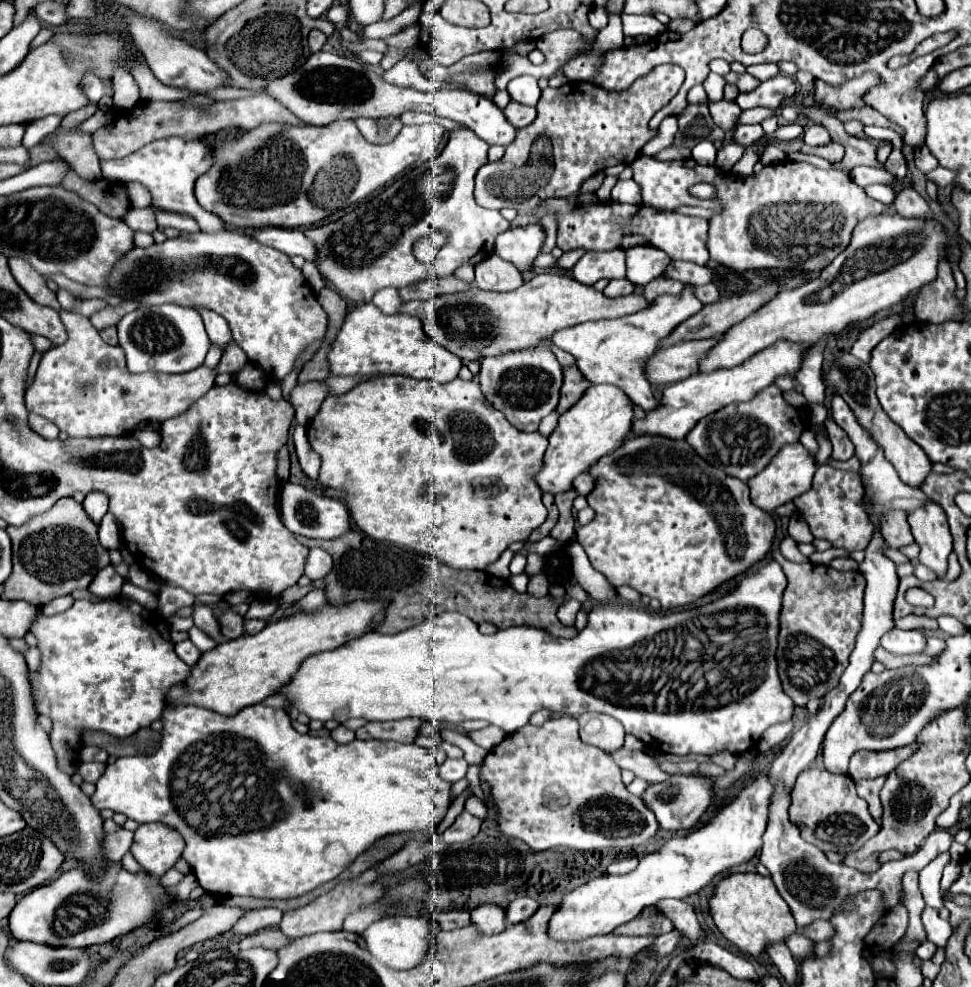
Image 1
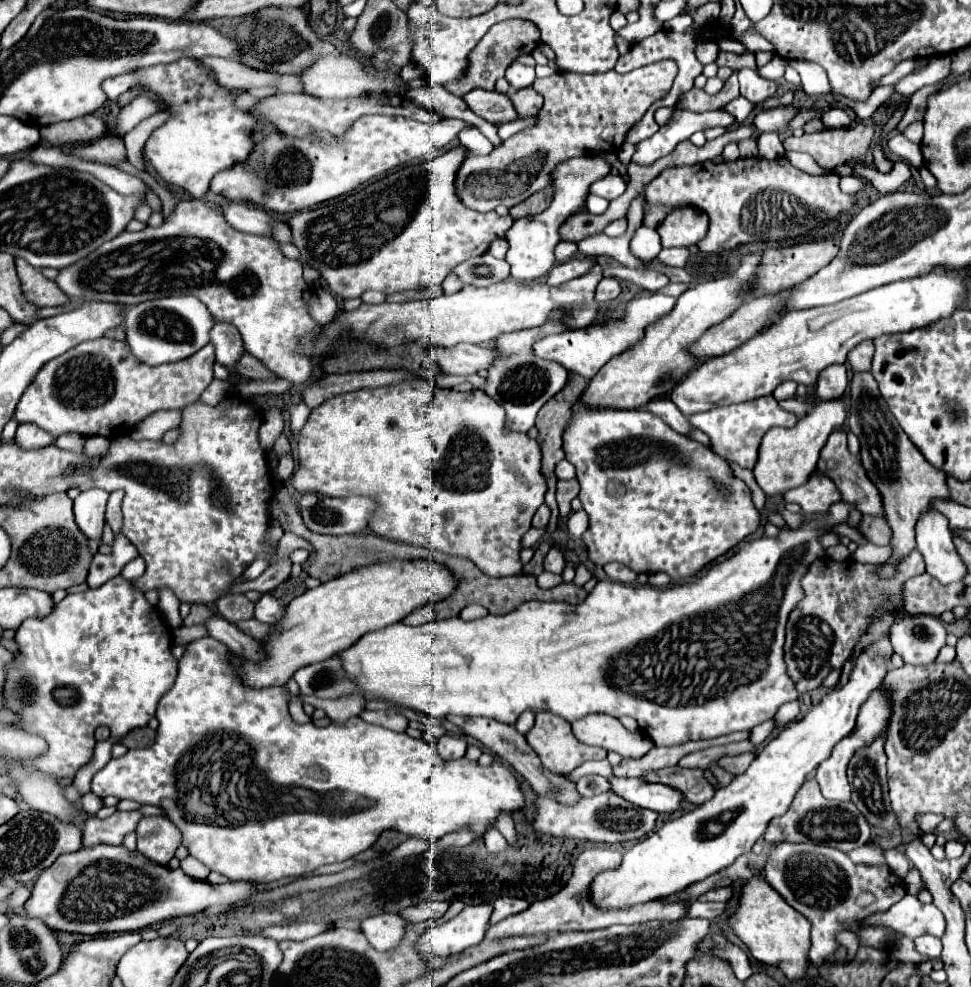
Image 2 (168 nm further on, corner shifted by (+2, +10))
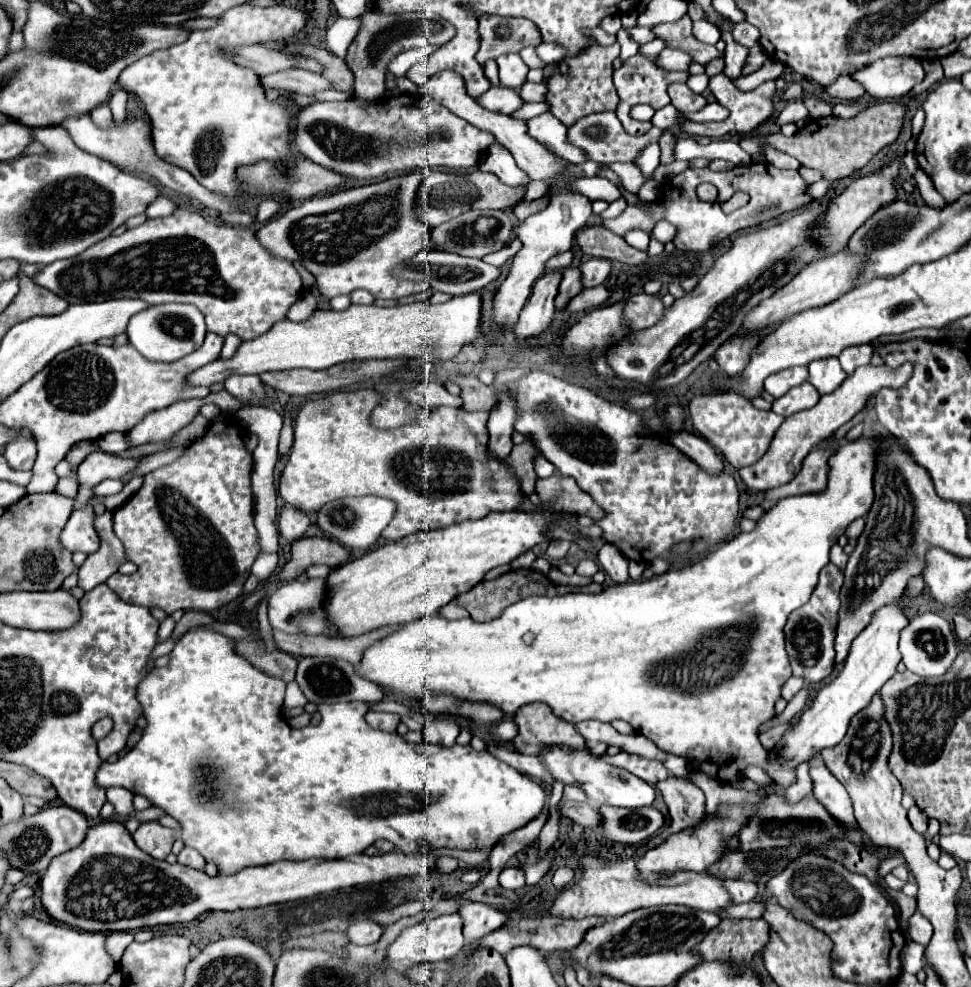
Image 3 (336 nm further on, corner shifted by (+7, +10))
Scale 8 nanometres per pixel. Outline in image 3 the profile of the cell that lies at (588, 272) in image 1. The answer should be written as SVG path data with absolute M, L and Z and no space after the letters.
M548 271L536 279L536 283L532 285L532 297L520 313L522 319L514 327L516 339L530 339L550 331L556 319L554 297L558 293L558 283L560 271Z

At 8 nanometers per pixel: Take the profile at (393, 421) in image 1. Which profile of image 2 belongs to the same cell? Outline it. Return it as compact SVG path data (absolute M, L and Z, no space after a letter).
M409 379L401 385L387 385L377 389L359 389L353 393L341 393L329 397L325 403L315 407L301 429L299 437L299 467L293 475L293 487L299 493L319 493L329 497L349 497L349 495L365 495L377 501L377 513L369 519L369 529L375 535L381 535L391 541L401 541L409 545L423 545L439 553L447 553L453 557L465 557L473 561L485 575L489 577L509 577L521 573L523 565L519 563L519 543L523 533L529 531L531 519L535 511L543 505L545 495L545 477L541 473L541 443L537 437L529 433L513 433L505 425L505 409L493 401L483 389L471 391L455 391L455 389L439 389L425 379Z

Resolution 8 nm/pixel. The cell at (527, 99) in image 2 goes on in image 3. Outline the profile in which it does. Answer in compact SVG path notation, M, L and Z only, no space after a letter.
M524 83L520 87L520 97L526 103L530 103L530 101L544 101L546 99L546 93L548 93L546 83Z

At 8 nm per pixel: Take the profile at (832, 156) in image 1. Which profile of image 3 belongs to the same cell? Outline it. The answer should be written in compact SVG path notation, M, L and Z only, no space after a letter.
M876 103L852 119L842 119L842 117L834 117L834 115L810 119L792 137L784 137L782 133L746 137L740 141L740 147L752 157L760 157L760 155L764 155L764 147L770 145L782 153L796 157L800 161L800 165L820 171L822 179L838 181L838 179L852 175L856 169L864 167L882 147L890 145L902 131L904 115L906 115L906 107L902 103Z

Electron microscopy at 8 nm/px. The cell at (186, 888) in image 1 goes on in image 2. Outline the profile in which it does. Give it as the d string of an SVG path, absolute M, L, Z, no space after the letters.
M190 855L180 862L180 868L189 876L202 881L210 874L207 867Z

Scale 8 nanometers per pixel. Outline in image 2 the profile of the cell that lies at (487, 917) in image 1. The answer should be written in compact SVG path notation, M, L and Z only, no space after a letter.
M489 903L465 907L455 919L427 929L423 937L417 941L417 951L425 955L447 957L453 953L461 953L471 945L481 943L491 913L493 907Z

